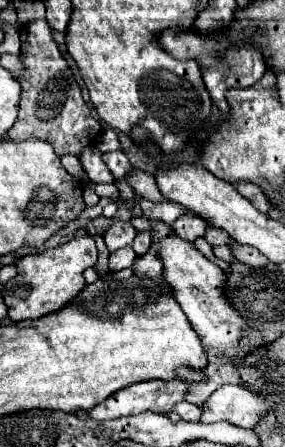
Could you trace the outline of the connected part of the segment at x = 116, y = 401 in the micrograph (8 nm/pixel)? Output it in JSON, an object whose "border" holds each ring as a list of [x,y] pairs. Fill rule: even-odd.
{"border":[[[182,367],[177,370],[177,377],[170,381],[155,379],[143,381],[143,383],[139,383],[139,385],[129,385],[127,389],[119,389],[119,391],[113,393],[111,397],[107,397],[105,401],[97,403],[95,409],[93,409],[89,415],[95,417],[97,421],[105,421],[105,419],[117,419],[117,417],[123,417],[123,415],[137,415],[137,413],[141,413],[141,411],[169,413],[175,403],[183,401],[183,393],[189,389],[189,384],[202,381],[204,378],[205,370],[195,371]]]}

